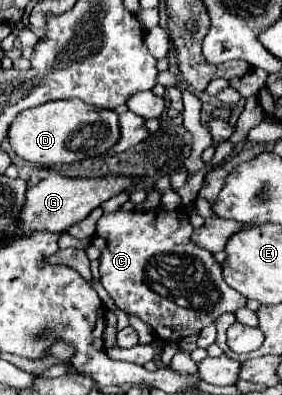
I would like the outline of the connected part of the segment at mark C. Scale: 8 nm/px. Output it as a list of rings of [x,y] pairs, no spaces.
[[[157,207],[151,211],[117,211],[111,215],[103,215],[97,221],[95,233],[91,237],[91,243],[101,249],[99,281],[105,291],[111,295],[121,311],[125,311],[127,315],[135,315],[143,323],[147,323],[163,343],[199,335],[201,329],[211,325],[217,315],[237,311],[247,303],[241,293],[237,293],[223,281],[221,265],[213,259],[213,255],[205,249],[195,249],[195,245],[191,245],[191,233],[193,227],[185,209],[167,211]]]

